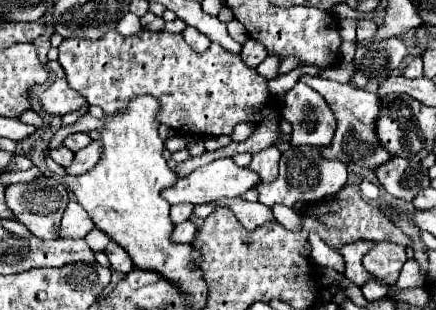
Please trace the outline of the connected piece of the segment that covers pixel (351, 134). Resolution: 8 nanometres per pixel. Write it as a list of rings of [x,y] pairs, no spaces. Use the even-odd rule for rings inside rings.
[[[303,75],[301,81],[309,87],[313,87],[317,93],[321,93],[321,97],[329,103],[331,111],[337,117],[337,131],[335,131],[333,143],[329,147],[321,149],[327,159],[335,157],[335,159],[341,159],[345,163],[357,163],[359,167],[377,169],[379,165],[387,163],[393,157],[381,145],[381,141],[377,137],[377,117],[381,113],[381,101],[375,93],[349,87],[349,83],[337,83],[337,81],[329,81],[329,79],[321,79],[321,77],[309,77],[309,75]]]

